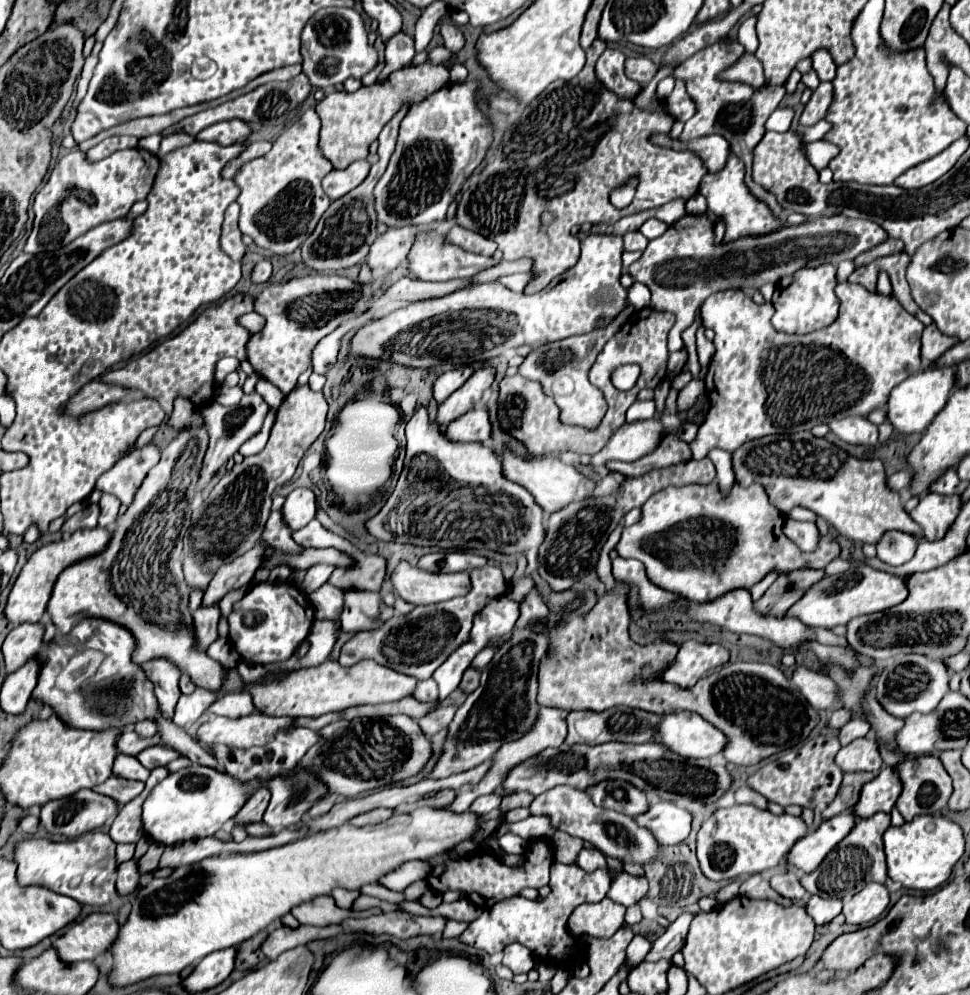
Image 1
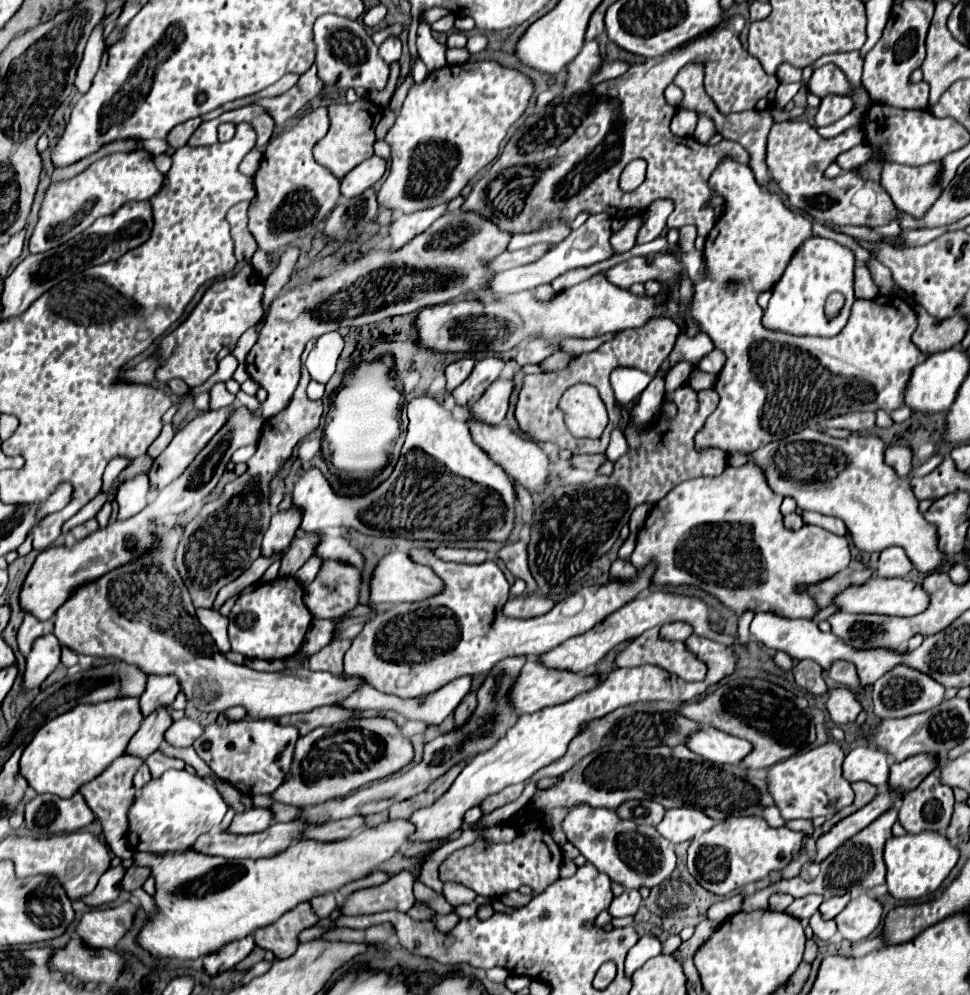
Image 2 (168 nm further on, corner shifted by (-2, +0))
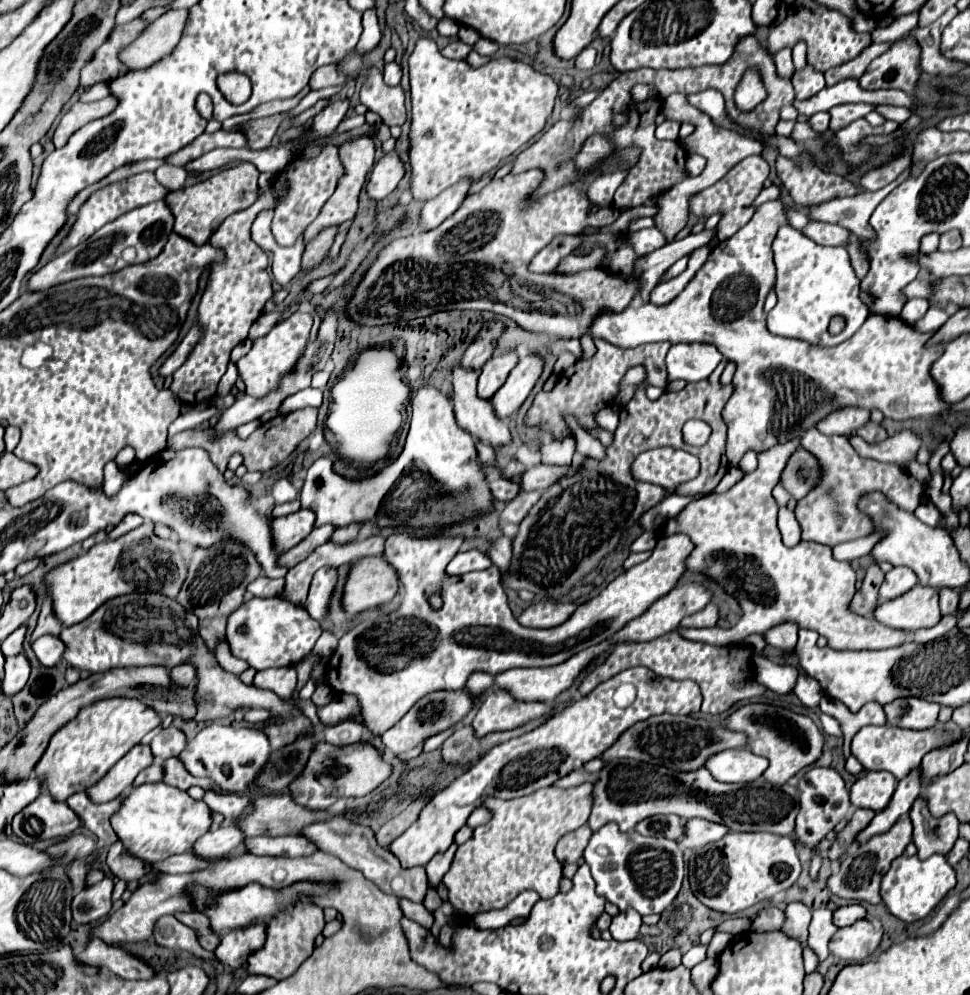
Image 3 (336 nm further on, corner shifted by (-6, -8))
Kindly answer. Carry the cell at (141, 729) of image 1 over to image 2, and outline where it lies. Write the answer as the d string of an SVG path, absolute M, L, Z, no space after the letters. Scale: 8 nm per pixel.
M148 676L146 690L140 696L142 716L146 718L158 706L162 706L166 702L174 702L178 692L180 692L180 684L176 682L176 678L172 678L172 676Z

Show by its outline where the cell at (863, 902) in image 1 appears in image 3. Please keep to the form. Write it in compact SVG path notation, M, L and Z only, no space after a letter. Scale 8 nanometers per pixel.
M866 918L864 922L856 922L852 926L840 928L832 936L828 948L832 956L842 958L850 964L860 964L878 948L880 938L882 938L882 930L876 930L872 922Z

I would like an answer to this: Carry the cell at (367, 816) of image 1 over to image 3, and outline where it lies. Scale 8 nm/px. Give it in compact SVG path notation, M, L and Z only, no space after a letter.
M276 836L276 838L244 838L244 850L254 856L308 856L316 852L316 846L304 842L300 836Z

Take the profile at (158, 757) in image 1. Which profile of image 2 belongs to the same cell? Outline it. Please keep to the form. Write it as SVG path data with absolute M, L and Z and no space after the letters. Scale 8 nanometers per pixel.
M124 754L116 762L112 762L112 766L104 774L100 774L100 778L94 778L92 782L88 782L88 786L80 788L80 794L86 798L88 806L96 812L96 818L100 818L100 824L102 824L102 830L104 830L104 838L106 838L110 850L122 860L128 860L134 854L132 848L128 846L128 840L126 840L126 832L128 832L126 826L128 826L128 810L130 810L130 806L132 806L135 799L132 776L136 774L136 770L142 764L144 764L144 758Z

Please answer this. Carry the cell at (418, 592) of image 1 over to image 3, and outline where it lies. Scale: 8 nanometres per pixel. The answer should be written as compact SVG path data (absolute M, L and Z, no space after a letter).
M360 558L352 562L344 590L342 608L346 614L358 614L366 608L392 602L398 592L398 574L386 558Z

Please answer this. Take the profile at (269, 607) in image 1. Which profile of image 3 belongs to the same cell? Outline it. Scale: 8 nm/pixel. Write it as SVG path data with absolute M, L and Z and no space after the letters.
M252 598L228 616L228 644L236 658L246 660L256 670L282 668L302 660L322 634L320 624L300 606L284 598Z

